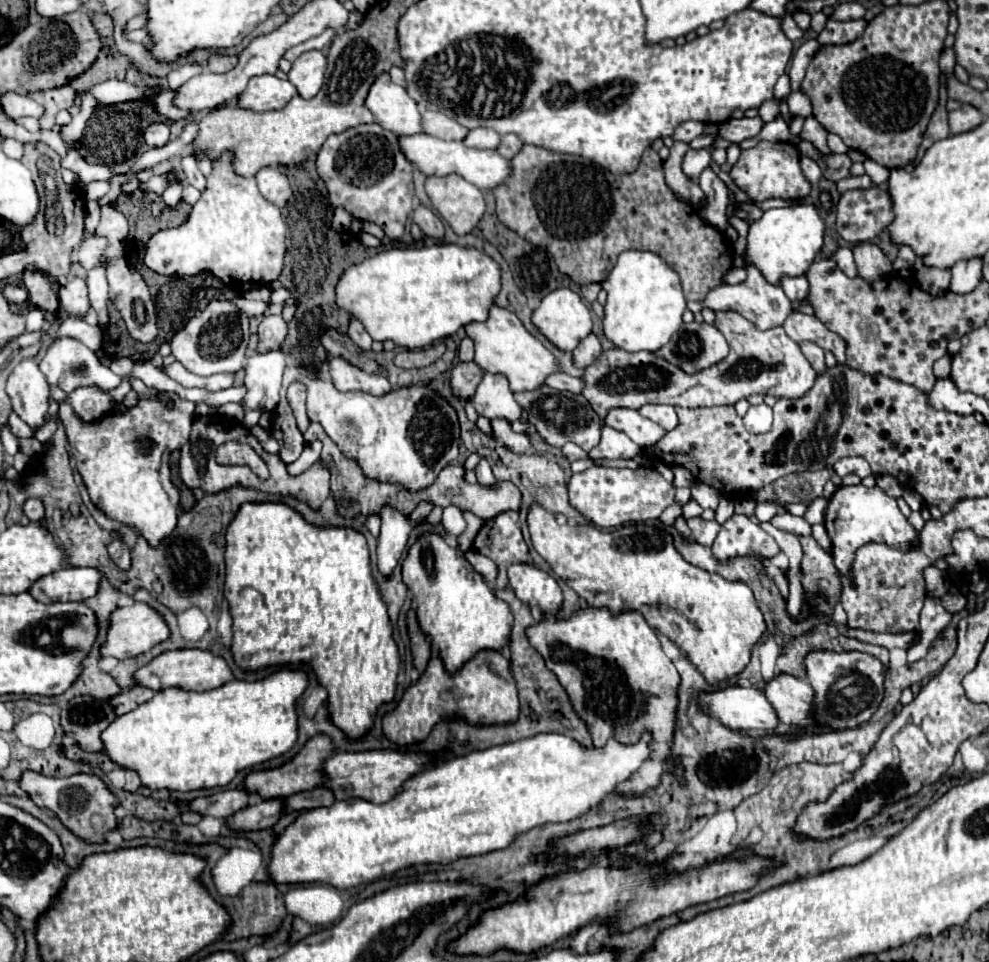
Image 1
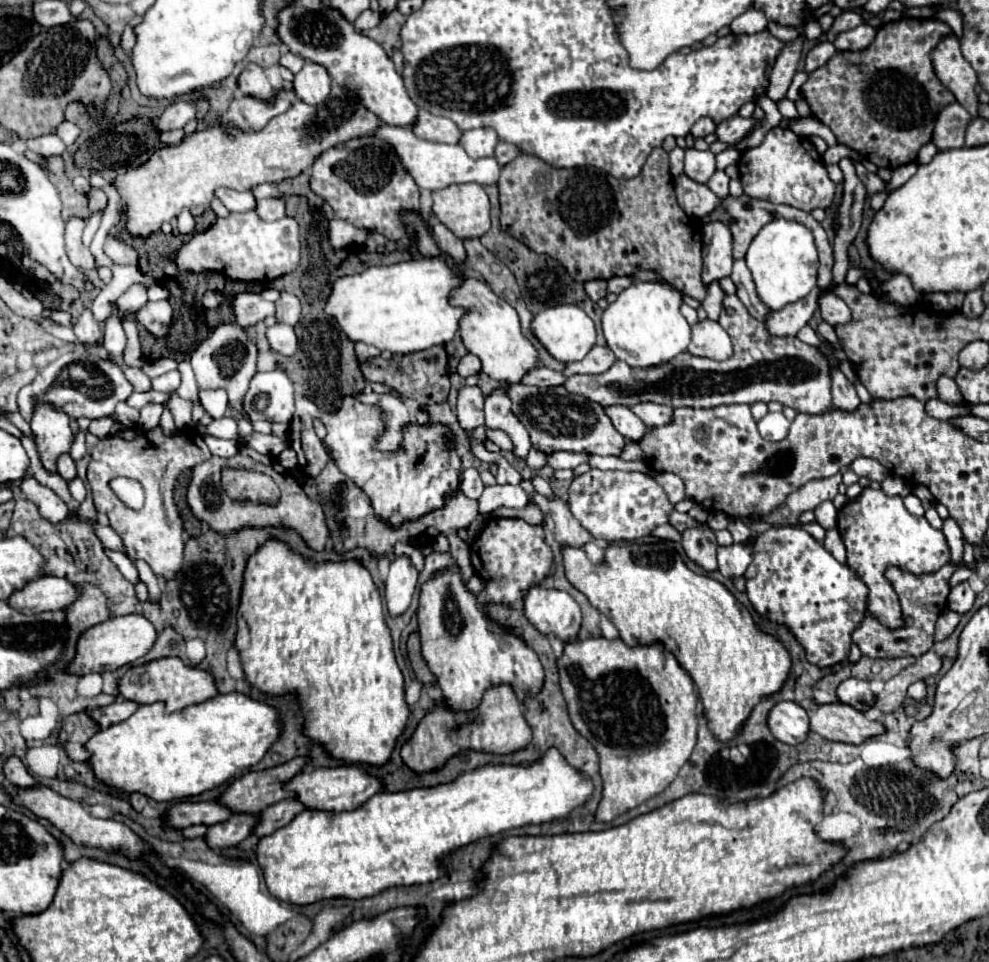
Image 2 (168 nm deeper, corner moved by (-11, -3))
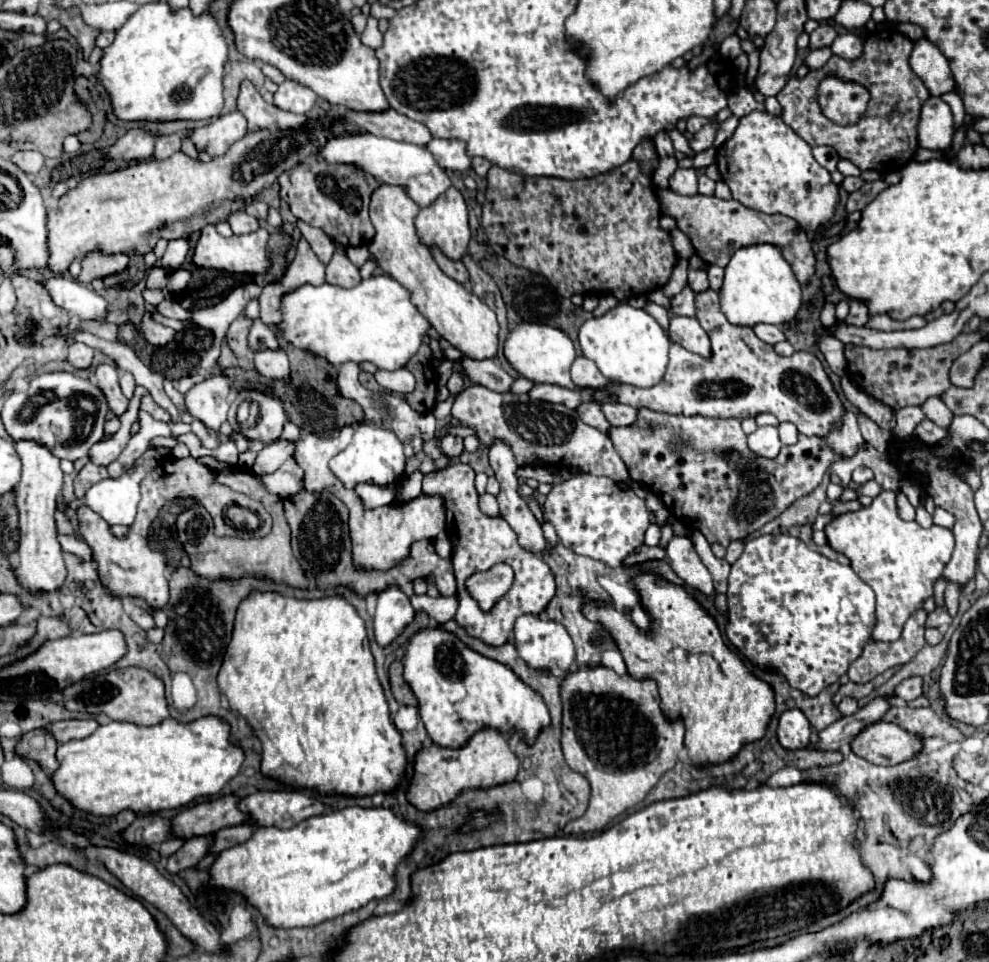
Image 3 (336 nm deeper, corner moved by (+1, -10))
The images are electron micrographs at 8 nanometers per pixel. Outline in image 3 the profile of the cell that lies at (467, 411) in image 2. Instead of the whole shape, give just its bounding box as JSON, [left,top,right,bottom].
[441,435,463,459]

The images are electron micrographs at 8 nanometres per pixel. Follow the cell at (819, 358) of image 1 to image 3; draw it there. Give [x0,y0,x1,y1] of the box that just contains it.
[825,411,865,459]

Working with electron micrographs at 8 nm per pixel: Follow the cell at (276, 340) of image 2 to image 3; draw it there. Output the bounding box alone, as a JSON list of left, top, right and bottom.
[255,349,289,379]

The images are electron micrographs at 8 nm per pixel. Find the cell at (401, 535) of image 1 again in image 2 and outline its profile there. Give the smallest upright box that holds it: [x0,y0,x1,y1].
[385,556,417,616]

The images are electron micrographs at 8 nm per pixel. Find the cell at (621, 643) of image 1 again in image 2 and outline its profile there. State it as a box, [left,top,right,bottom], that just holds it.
[557,636,699,822]

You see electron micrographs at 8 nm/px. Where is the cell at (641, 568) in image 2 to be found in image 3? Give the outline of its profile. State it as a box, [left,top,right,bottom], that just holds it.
[583,573,775,765]

